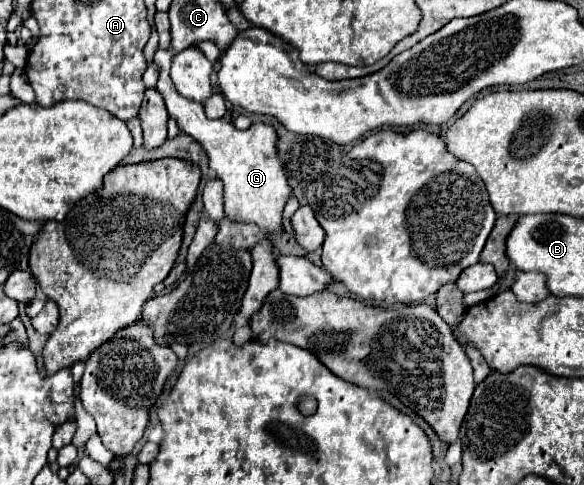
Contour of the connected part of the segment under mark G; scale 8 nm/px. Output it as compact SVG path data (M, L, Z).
M165 49L155 51L153 63L157 63L157 67L159 67L157 91L165 99L169 117L173 117L177 121L179 131L187 133L197 143L201 143L201 147L205 149L205 153L209 157L209 167L223 181L223 185L225 185L225 215L233 223L253 223L267 233L281 235L283 233L281 213L283 213L283 207L287 205L287 201L293 199L293 189L289 187L285 165L281 163L281 159L277 155L275 127L269 123L257 121L257 123L251 123L249 129L241 131L225 119L215 119L215 121L207 119L201 103L193 103L193 101L185 99L173 87L173 81L169 77L171 59L173 59L171 51L165 51Z

